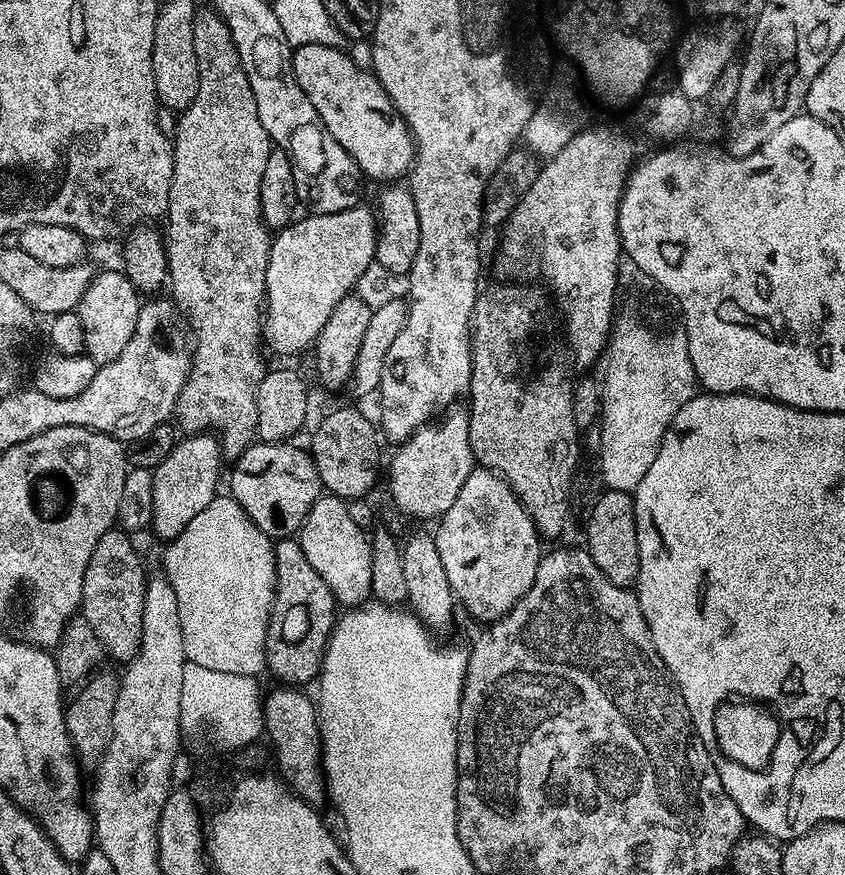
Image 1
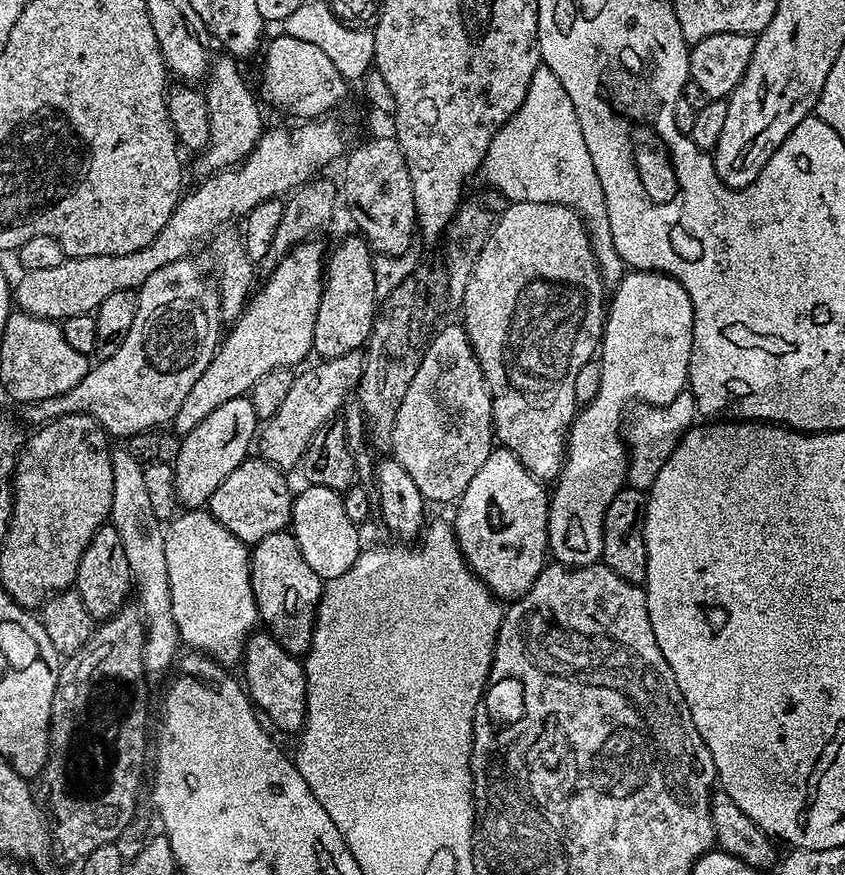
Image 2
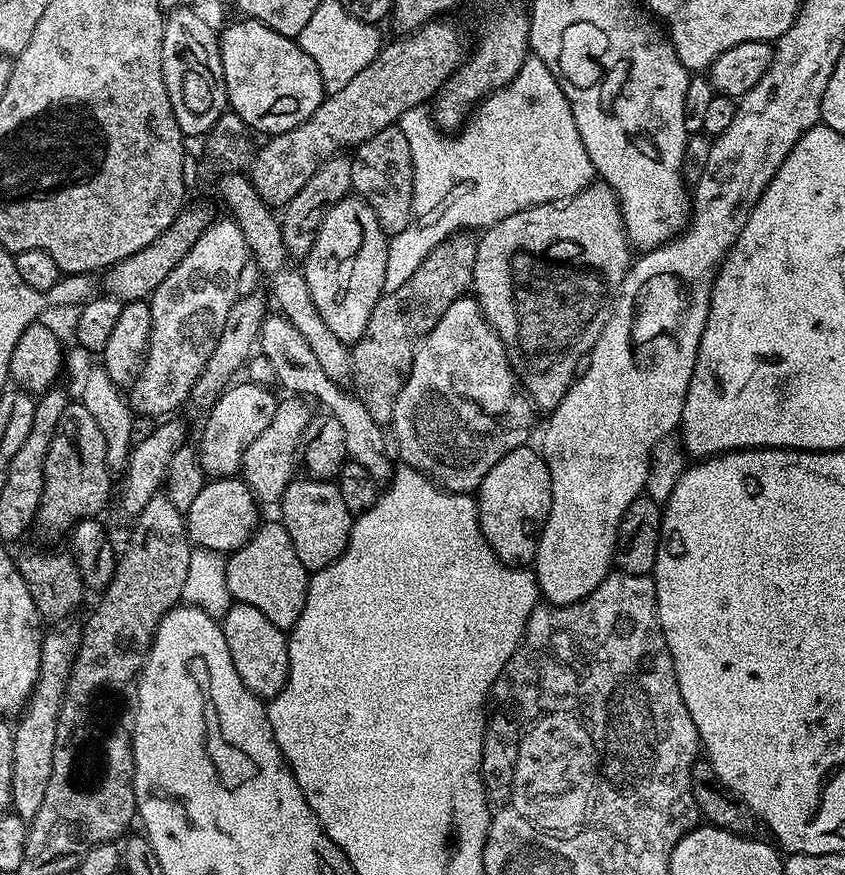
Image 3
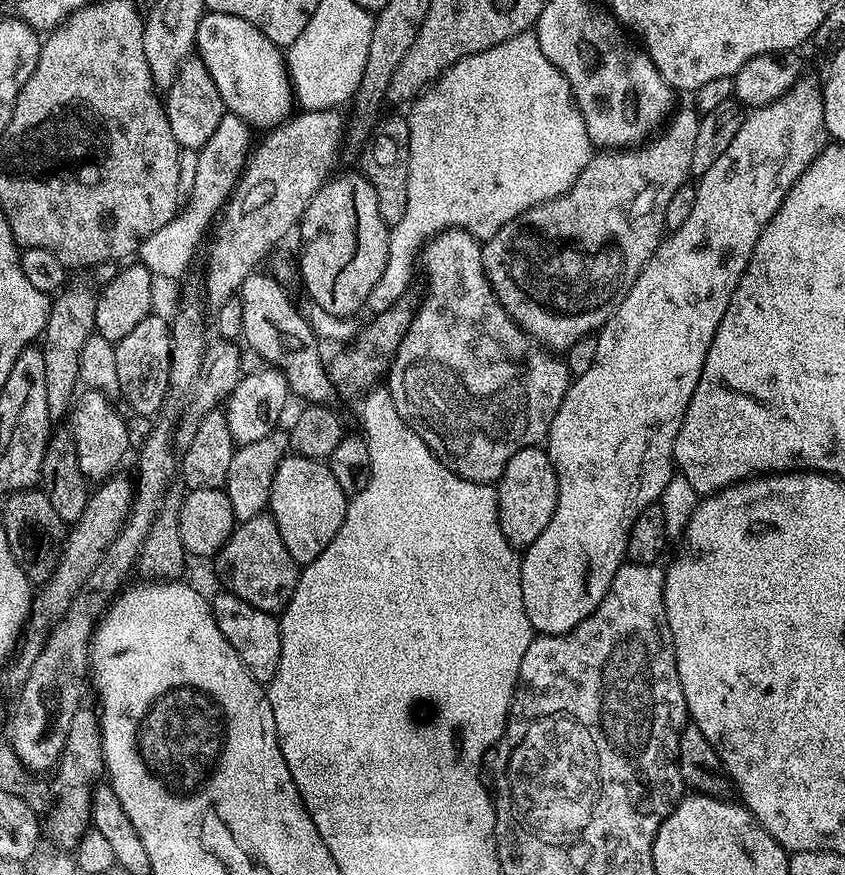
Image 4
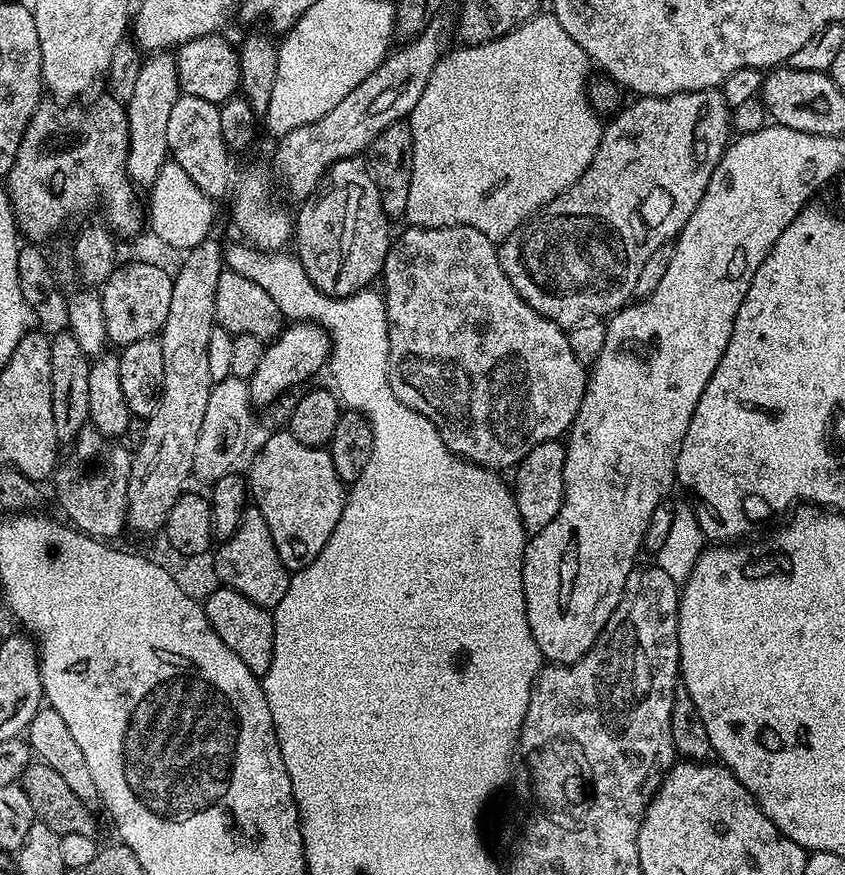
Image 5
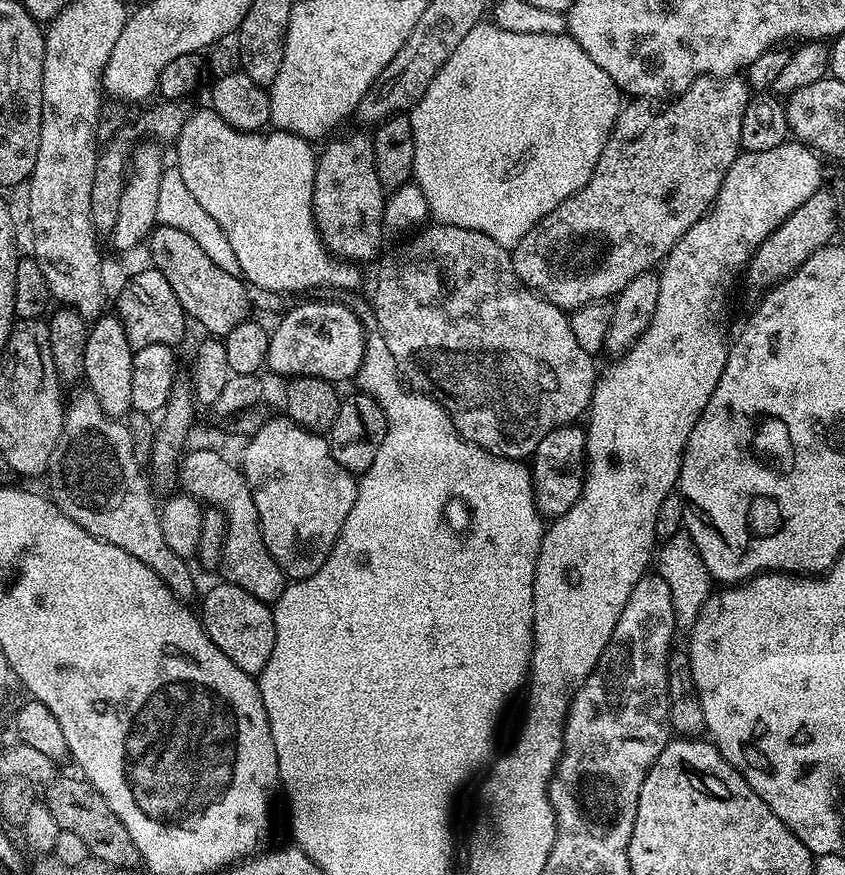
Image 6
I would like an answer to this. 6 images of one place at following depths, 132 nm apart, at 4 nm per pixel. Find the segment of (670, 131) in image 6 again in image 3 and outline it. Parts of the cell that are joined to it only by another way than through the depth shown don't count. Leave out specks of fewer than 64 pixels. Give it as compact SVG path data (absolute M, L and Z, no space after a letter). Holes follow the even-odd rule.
M593 182L568 200L562 200L555 204L539 204L533 208L522 210L518 214L510 214L510 218L502 218L492 228L483 229L482 235L476 242L476 257L474 258L474 274L472 275L472 288L474 298L480 303L482 314L490 322L490 326L498 334L498 338L508 350L508 363L511 364L513 373L522 385L523 391L537 409L551 410L562 402L562 398L568 393L568 387L572 385L578 373L578 358L588 355L598 342L598 334L606 326L606 322L612 313L612 307L616 305L616 295L620 292L622 282L626 278L628 269L634 259L633 249L628 243L628 235L624 229L624 215L620 213L620 200L612 193L612 189L603 182Z

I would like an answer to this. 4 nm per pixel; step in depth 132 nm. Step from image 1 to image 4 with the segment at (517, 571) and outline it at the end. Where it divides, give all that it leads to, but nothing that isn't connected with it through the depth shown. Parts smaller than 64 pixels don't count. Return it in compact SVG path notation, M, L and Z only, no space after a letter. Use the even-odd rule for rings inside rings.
M540 446L518 450L518 454L506 462L506 470L498 481L496 497L498 518L502 534L506 534L506 542L510 542L510 546L517 550L529 548L534 538L546 530L550 518L554 518L558 502L558 478L547 451Z

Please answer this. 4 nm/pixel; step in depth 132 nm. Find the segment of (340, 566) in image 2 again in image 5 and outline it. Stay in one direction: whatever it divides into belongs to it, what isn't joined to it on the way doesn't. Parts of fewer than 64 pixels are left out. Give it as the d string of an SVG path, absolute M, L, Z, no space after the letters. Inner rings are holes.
M281 430L257 450L252 469L246 472L246 483L255 508L270 526L278 558L290 570L310 566L322 554L330 534L334 534L344 509L346 484L334 470L331 451L327 447L302 446L291 432Z

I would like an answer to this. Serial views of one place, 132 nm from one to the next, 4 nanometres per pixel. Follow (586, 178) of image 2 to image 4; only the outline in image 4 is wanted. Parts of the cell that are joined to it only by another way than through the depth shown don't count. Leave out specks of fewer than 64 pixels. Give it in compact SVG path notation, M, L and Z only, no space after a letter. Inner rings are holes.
M531 31L462 58L446 69L411 108L412 113L406 116L410 126L406 218L391 225L388 261L392 264L392 276L382 276L380 287L372 291L371 303L376 306L405 299L404 287L412 276L412 267L417 267L425 243L437 232L460 228L481 242L488 240L526 210L570 191L594 155L594 145L572 97L570 82L546 58Z

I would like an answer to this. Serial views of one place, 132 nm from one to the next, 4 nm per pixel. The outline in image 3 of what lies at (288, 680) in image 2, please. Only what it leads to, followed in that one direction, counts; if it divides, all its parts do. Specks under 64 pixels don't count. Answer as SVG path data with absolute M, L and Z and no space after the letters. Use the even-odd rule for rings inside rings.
M239 602L229 604L219 625L226 638L226 646L230 646L230 658L234 658L234 670L238 670L238 678L242 678L246 690L250 690L255 696L261 698L278 695L284 689L284 683L288 677L288 637L285 629L274 626L274 622L270 622L270 618L262 614L262 610Z

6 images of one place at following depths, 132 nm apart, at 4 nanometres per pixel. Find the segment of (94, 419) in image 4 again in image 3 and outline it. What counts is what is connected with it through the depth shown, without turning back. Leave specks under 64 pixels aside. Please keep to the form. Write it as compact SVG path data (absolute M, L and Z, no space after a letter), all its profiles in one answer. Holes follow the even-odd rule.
M69 402L60 419L60 427L50 442L50 450L46 454L44 489L40 509L36 515L36 524L44 527L48 532L67 533L83 518L95 517L112 492L112 479L114 476L106 460L106 438L102 436L98 422L94 422L94 414L90 414L90 410L86 410L86 406L78 402Z

